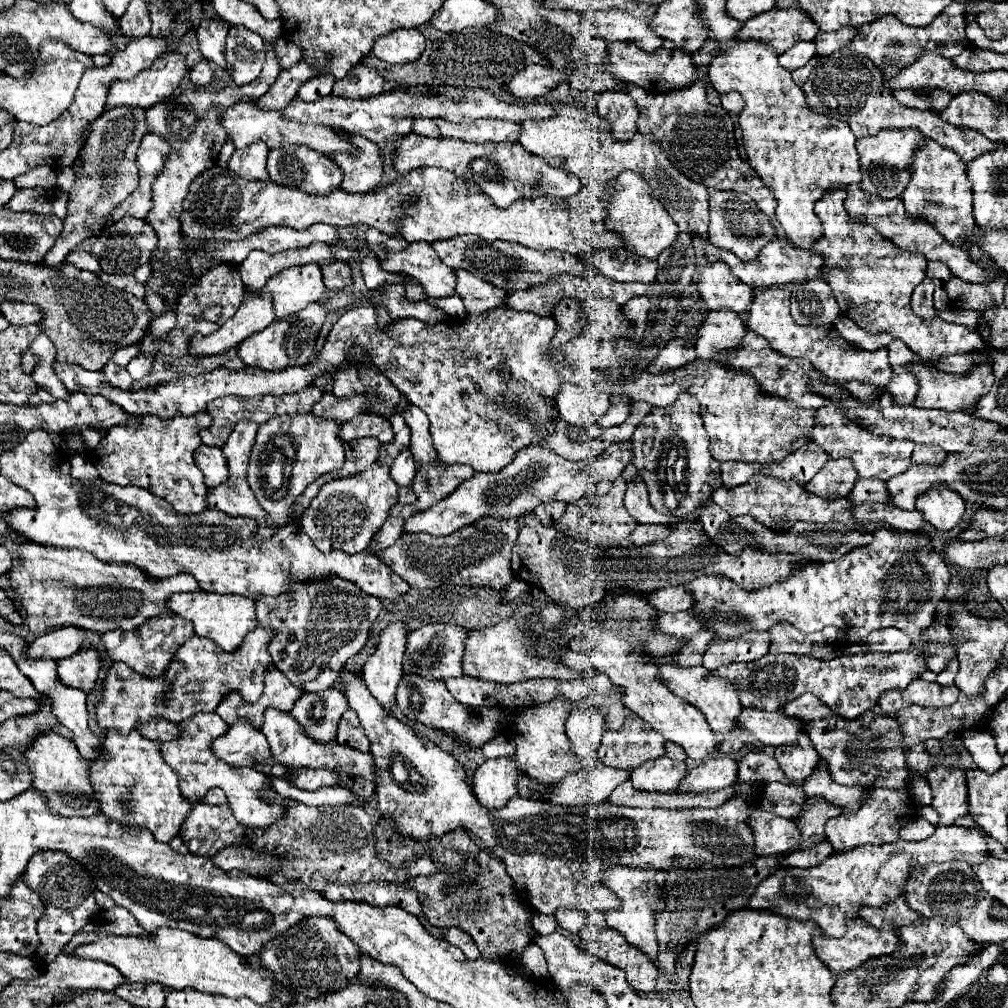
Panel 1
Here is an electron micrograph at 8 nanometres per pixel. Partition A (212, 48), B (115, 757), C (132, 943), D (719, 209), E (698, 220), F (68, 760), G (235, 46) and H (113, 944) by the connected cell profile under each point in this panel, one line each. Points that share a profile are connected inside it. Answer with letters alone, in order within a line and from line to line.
A
B
C H
D
E
F
G

